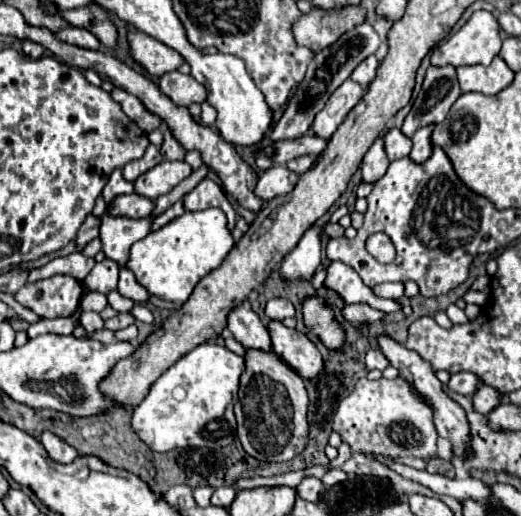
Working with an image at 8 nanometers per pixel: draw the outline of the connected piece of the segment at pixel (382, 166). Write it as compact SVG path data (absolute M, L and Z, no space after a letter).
M377 138L375 144L367 150L365 158L363 158L363 164L361 164L361 172L363 172L363 182L369 182L369 184L375 184L389 168L389 160L385 156L385 150L383 150L383 140Z

